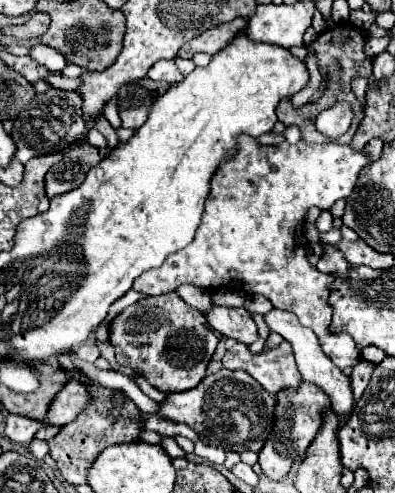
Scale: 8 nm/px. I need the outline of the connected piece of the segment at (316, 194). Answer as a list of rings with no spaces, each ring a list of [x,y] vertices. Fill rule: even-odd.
[[[242,136],[238,142],[238,152],[234,158],[230,158],[222,168],[216,172],[212,180],[212,190],[206,200],[206,210],[202,216],[202,222],[196,230],[196,238],[192,244],[186,248],[170,254],[164,264],[156,270],[144,272],[132,288],[136,292],[144,292],[150,296],[156,294],[166,294],[176,290],[182,284],[194,284],[204,290],[216,290],[222,286],[236,286],[240,288],[242,282],[242,292],[246,294],[264,294],[270,298],[274,308],[280,310],[290,310],[298,316],[298,320],[312,328],[314,334],[318,336],[324,354],[338,366],[338,368],[348,368],[356,366],[360,362],[360,352],[354,348],[354,340],[346,334],[334,336],[328,326],[332,320],[330,306],[326,304],[328,296],[328,286],[334,282],[330,274],[320,274],[312,264],[306,260],[306,248],[308,242],[302,234],[304,218],[310,206],[316,208],[326,208],[330,210],[336,200],[350,196],[358,172],[362,166],[368,164],[368,158],[362,150],[354,150],[348,144],[336,144],[336,142],[326,142],[326,144],[288,144],[282,142],[278,146],[260,146],[254,138]]]

